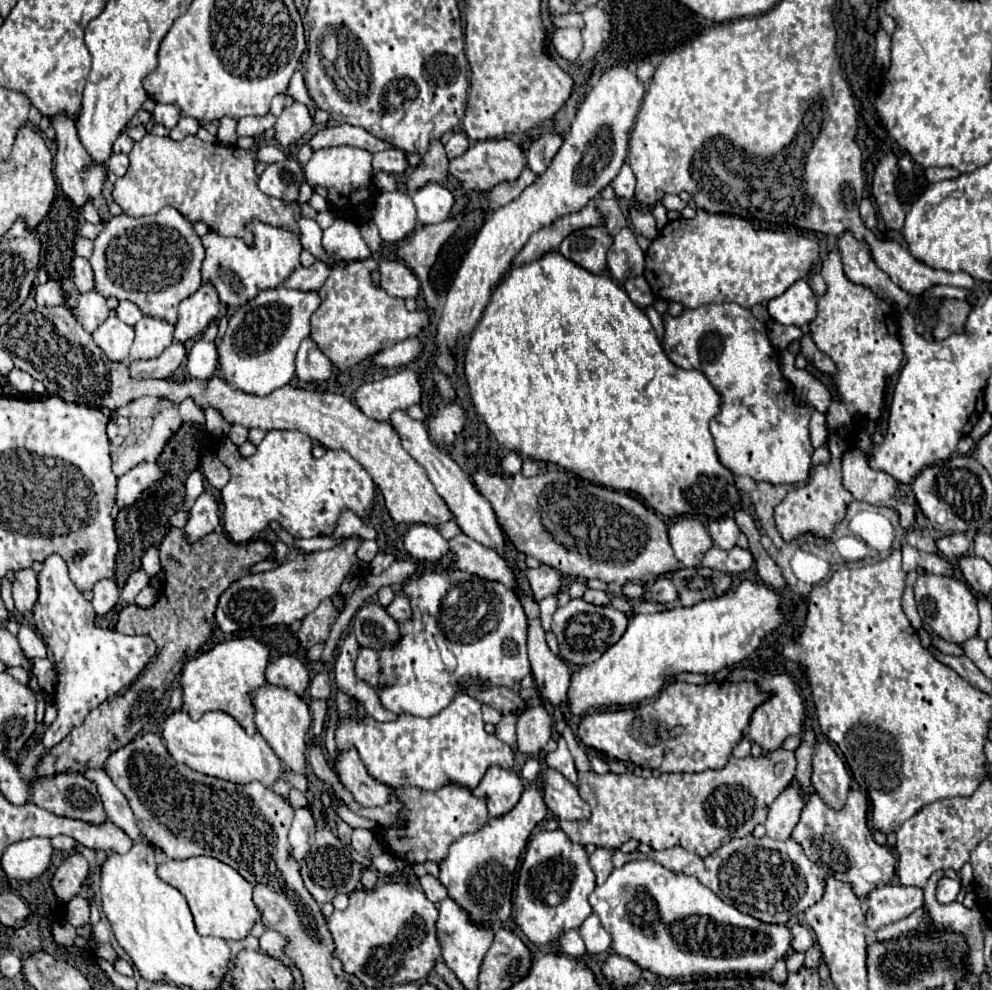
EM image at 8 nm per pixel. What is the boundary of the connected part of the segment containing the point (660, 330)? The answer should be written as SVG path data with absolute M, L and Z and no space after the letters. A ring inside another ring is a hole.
M653 305L647 307L645 312L657 334L658 339L662 342L665 331L662 317L658 314Z

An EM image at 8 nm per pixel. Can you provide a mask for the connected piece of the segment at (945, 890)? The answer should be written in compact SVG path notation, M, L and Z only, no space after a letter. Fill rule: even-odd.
M941 878L937 882L937 900L939 900L939 904L953 902L959 892L961 892L961 884L955 878Z

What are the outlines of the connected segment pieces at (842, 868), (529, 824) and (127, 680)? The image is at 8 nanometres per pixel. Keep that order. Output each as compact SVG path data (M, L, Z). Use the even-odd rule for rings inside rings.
M851 790L843 810L831 810L813 792L809 802L801 812L801 820L793 830L793 840L797 840L807 858L821 866L829 876L853 886L855 896L865 898L873 888L885 886L895 876L895 854L889 846L877 844L867 826L867 798L859 790Z
M525 788L517 806L501 818L491 818L475 834L461 836L451 848L447 860L439 866L439 882L447 886L449 896L471 914L473 922L497 924L511 914L511 892L515 884L515 868L533 828L547 816L541 788Z
M59 554L47 556L41 572L37 574L39 598L33 606L31 622L47 642L47 648L55 656L55 668L59 674L55 690L57 718L43 736L45 748L59 744L85 716L97 708L103 700L113 698L119 690L127 688L157 654L157 646L149 636L127 636L117 630L103 630L95 626L95 612L89 600L75 588L69 578L69 568Z

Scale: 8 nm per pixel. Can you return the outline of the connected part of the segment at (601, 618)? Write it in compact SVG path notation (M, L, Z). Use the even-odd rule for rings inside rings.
M575 598L567 606L557 608L557 612L553 614L551 630L559 640L561 658L567 664L581 666L595 662L607 648L611 648L623 636L627 624L629 618L619 610L615 610L613 606L595 606L595 604L587 604L583 598Z

